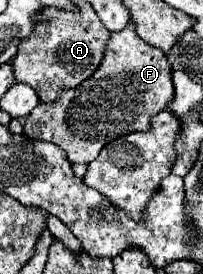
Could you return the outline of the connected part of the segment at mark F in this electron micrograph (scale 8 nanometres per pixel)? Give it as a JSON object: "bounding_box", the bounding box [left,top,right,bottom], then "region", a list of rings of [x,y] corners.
{"bounding_box":[23,21,175,165],"region":[[[131,21],[123,31],[111,35],[101,67],[79,87],[63,91],[53,103],[39,103],[27,117],[23,131],[31,139],[57,143],[65,149],[71,163],[87,165],[109,141],[149,129],[151,117],[163,111],[175,93],[171,73],[173,69],[165,53],[147,45],[135,33]]]}

